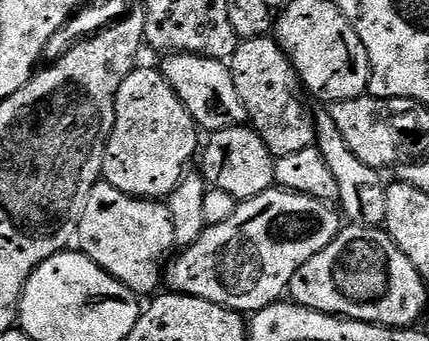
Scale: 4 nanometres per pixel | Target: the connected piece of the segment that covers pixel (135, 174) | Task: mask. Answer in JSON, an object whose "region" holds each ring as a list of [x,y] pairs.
{"region":[[[136,66],[135,70],[129,73],[129,77],[121,81],[121,89],[117,89],[115,124],[105,149],[103,179],[126,195],[138,199],[166,200],[168,195],[174,194],[183,176],[188,174],[190,167],[187,166],[194,155],[196,158],[201,147],[199,135],[201,136],[201,131],[194,117],[189,113],[189,109],[185,109],[181,97],[177,97],[162,70],[155,68],[154,71],[151,67]]]}

